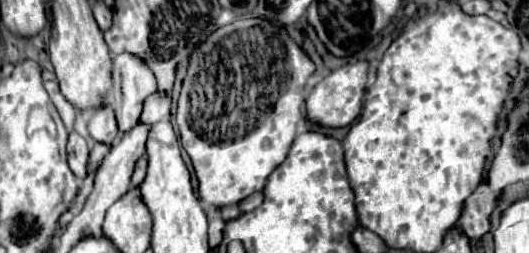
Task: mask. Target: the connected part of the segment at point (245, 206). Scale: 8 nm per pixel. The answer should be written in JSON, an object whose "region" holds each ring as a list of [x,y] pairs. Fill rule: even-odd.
{"region":[[[259,191],[259,193],[253,193],[253,195],[245,197],[245,201],[241,201],[241,205],[237,205],[237,207],[239,207],[241,211],[253,211],[253,209],[257,209],[261,203],[263,203],[263,193]]]}

